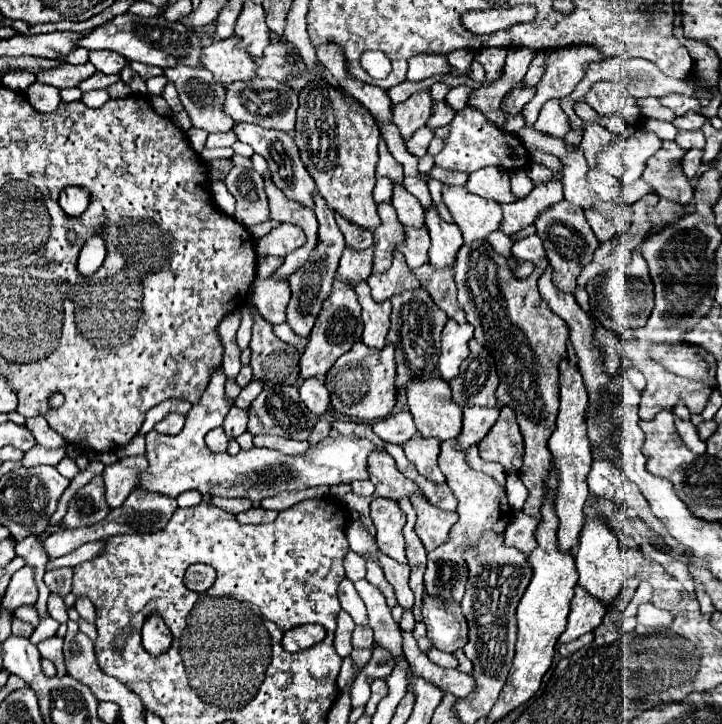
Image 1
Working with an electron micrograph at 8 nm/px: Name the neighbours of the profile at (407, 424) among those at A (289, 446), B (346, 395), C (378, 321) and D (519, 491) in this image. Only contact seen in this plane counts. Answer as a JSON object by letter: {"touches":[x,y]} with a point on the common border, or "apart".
{"A":"apart","B":{"touches":[380,419]},"C":"apart","D":"apart"}

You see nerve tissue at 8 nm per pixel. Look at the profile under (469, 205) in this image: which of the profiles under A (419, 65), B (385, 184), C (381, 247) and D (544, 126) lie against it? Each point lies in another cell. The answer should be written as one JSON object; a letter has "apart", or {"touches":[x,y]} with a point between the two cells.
{"A":"apart","B":"apart","C":"apart","D":"apart"}

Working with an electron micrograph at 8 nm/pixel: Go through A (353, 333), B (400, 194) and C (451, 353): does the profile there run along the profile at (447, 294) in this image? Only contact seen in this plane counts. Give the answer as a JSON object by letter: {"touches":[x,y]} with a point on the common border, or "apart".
{"A":"apart","B":"apart","C":{"touches":[456,321]}}

